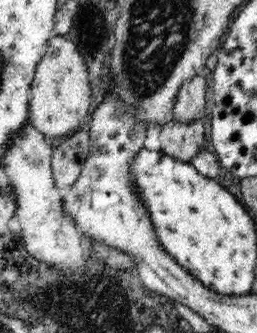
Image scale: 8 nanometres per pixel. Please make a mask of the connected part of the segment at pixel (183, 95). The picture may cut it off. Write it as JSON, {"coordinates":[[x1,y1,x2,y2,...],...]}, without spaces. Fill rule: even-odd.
{"coordinates":[[196,74,180,86,171,112,180,122,192,122,205,116,206,79,202,74]]}

